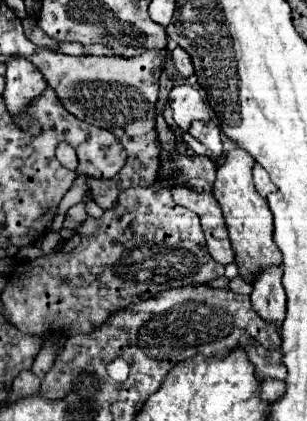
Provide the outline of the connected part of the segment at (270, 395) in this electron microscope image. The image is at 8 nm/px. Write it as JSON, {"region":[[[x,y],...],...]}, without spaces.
{"region":[[[265,379],[261,381],[261,395],[265,401],[275,403],[277,395],[285,395],[285,383],[279,379]]]}

